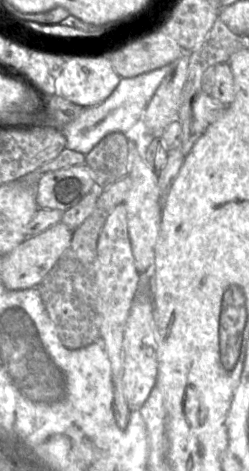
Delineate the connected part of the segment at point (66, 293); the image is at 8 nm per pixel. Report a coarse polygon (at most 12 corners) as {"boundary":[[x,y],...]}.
{"boundary":[[126,176],[93,212],[37,287],[68,349],[100,341],[94,263]]}

